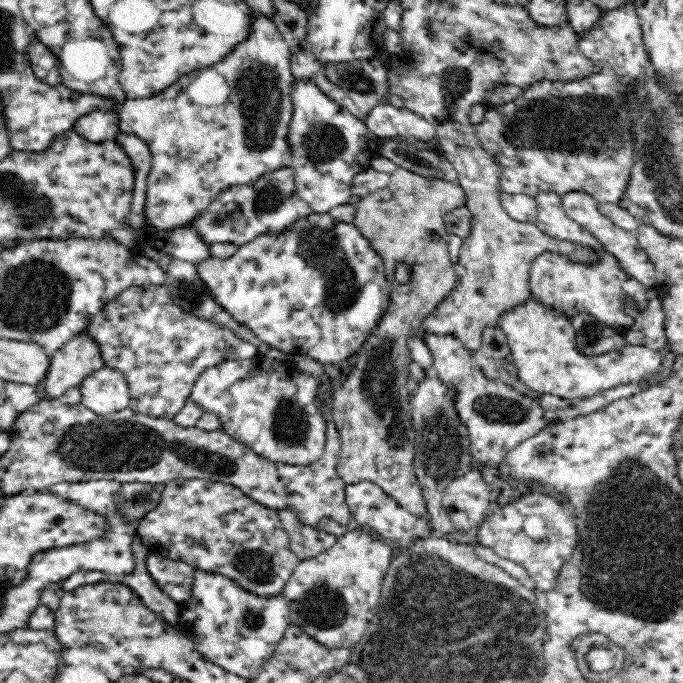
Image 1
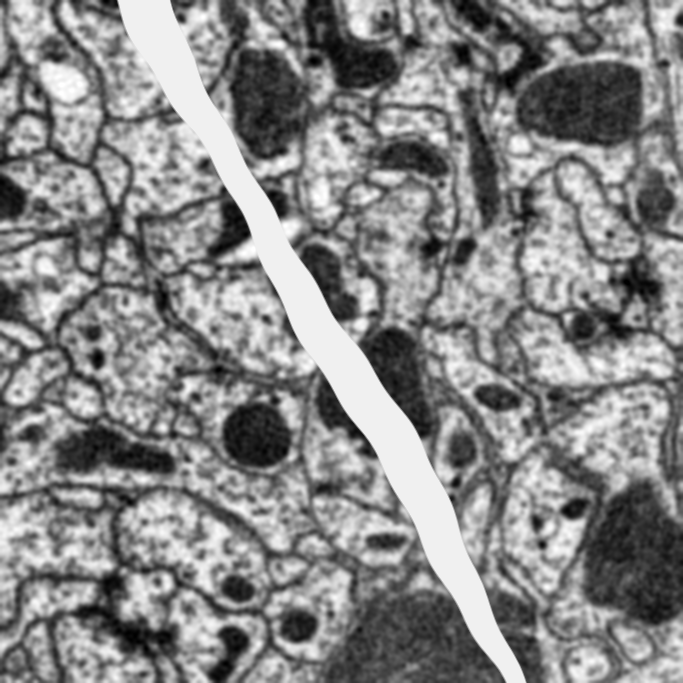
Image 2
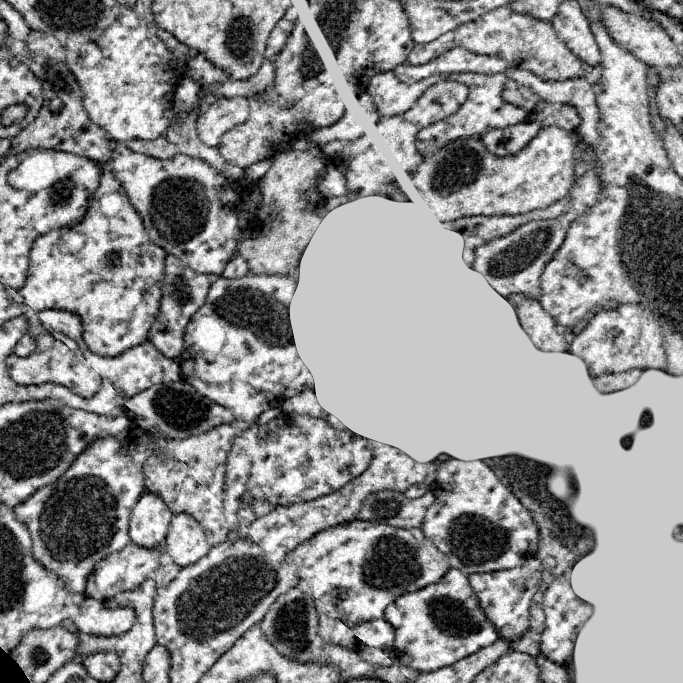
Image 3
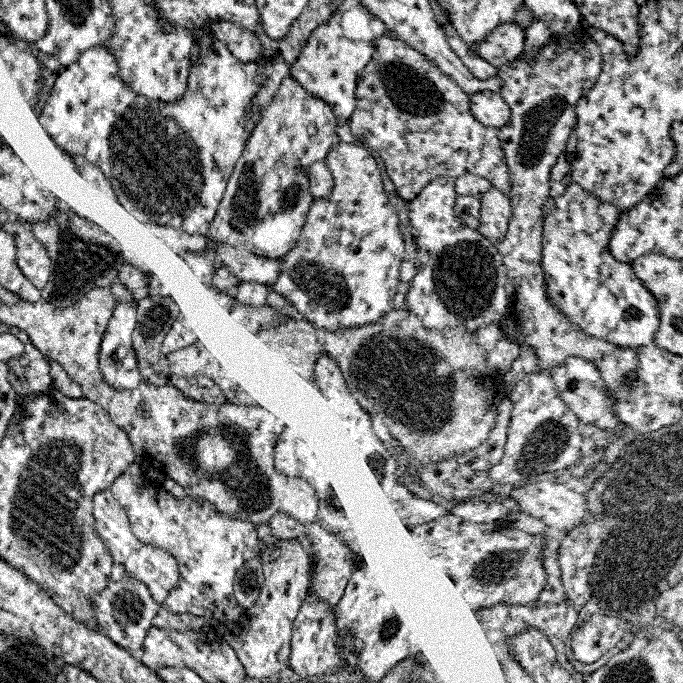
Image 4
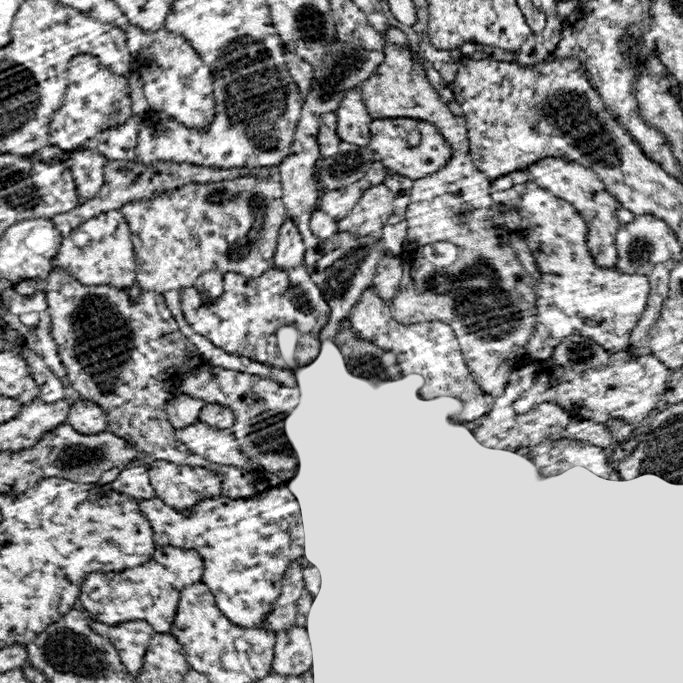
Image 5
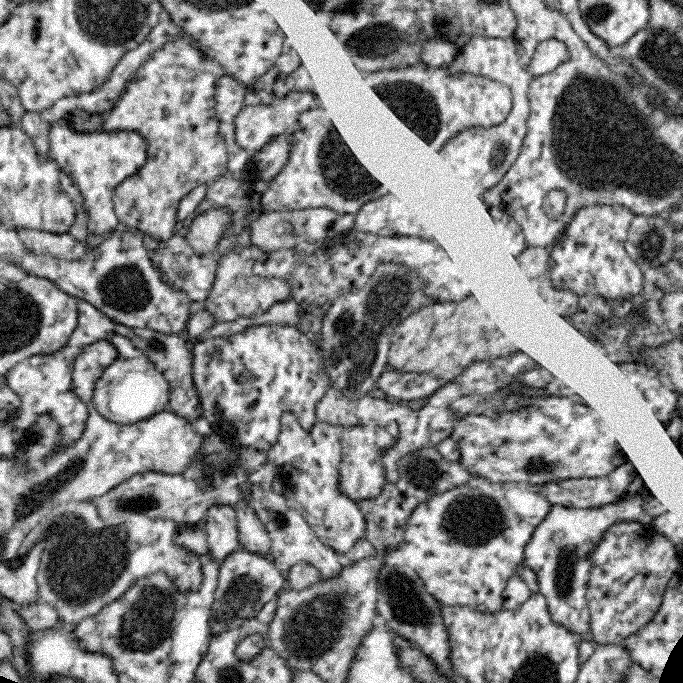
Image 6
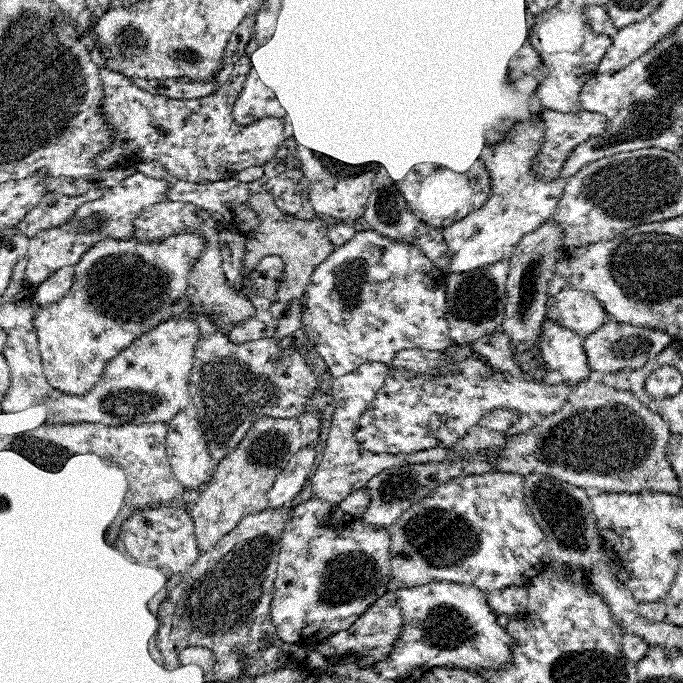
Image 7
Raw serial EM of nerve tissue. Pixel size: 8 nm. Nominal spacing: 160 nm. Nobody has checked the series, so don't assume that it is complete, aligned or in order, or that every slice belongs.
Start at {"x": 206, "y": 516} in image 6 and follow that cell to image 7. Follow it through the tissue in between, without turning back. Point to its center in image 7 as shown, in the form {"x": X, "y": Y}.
{"x": 576, "y": 310}

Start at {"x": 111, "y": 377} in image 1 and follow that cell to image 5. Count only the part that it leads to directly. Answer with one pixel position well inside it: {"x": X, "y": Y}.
{"x": 87, "y": 417}

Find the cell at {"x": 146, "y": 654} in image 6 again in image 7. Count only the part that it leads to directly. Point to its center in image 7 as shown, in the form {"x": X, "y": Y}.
{"x": 655, "y": 273}

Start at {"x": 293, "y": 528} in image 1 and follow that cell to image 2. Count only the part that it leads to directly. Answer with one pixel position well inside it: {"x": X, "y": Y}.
{"x": 285, "y": 570}

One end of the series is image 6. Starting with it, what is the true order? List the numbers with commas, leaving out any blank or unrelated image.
6, 7, 3, 1, 2, 4, 5

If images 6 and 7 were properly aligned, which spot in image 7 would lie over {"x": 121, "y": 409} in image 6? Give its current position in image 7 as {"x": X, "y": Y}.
{"x": 460, "y": 185}

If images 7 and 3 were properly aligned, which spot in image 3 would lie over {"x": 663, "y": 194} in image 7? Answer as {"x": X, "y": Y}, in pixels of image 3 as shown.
{"x": 23, "y": 466}

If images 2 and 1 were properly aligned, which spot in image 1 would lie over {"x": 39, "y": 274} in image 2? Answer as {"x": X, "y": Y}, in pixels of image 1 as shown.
{"x": 51, "y": 278}

